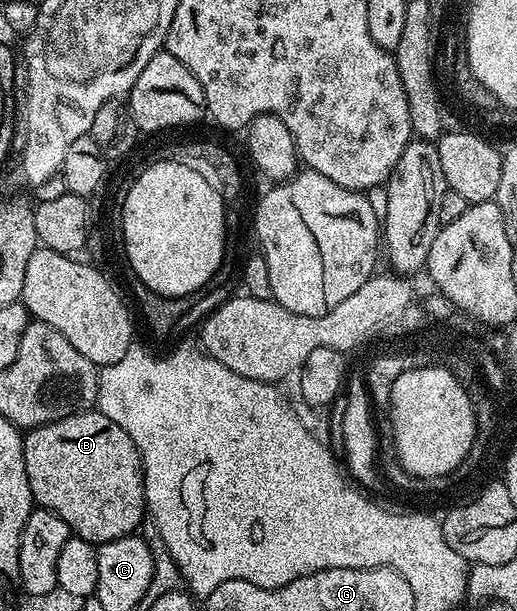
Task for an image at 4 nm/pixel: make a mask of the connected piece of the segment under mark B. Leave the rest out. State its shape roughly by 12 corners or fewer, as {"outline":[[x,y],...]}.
{"outline":[[99,410],[28,429],[40,507],[95,546],[147,516],[145,471]]}

